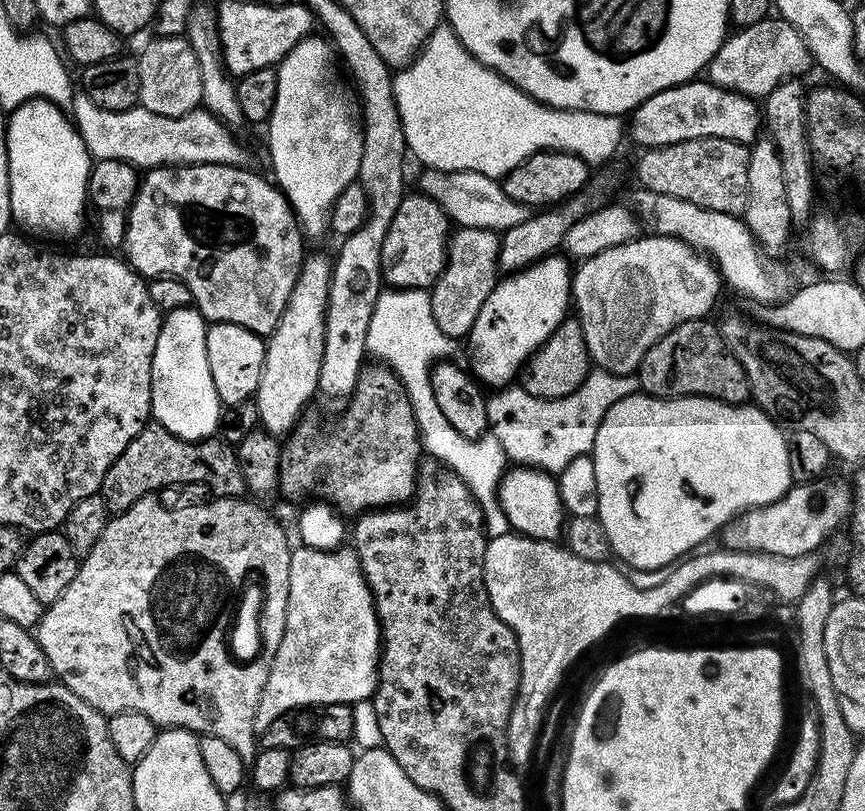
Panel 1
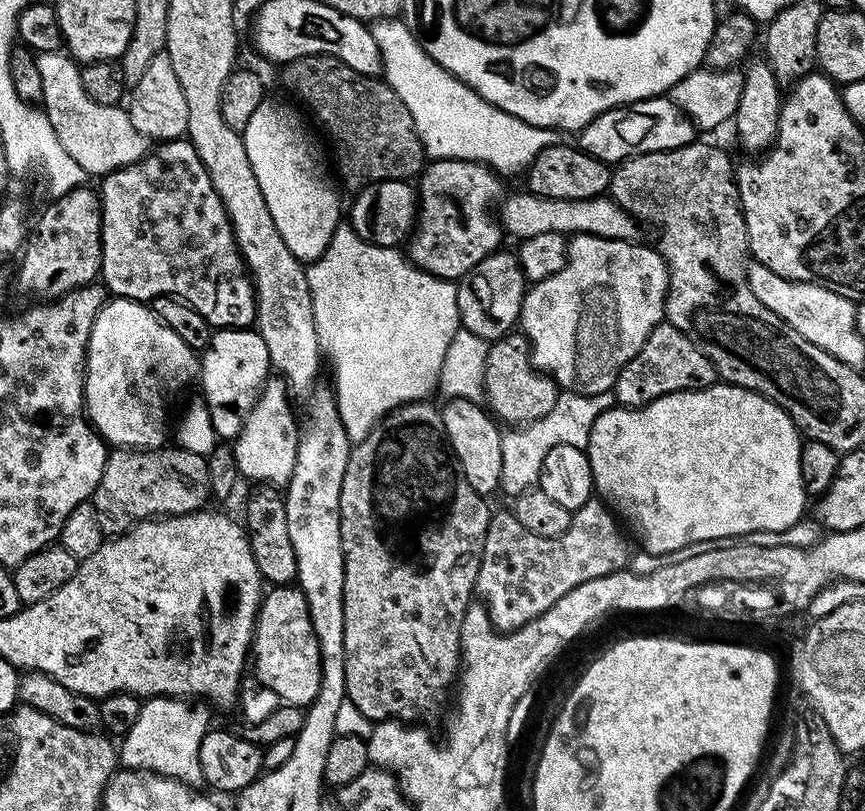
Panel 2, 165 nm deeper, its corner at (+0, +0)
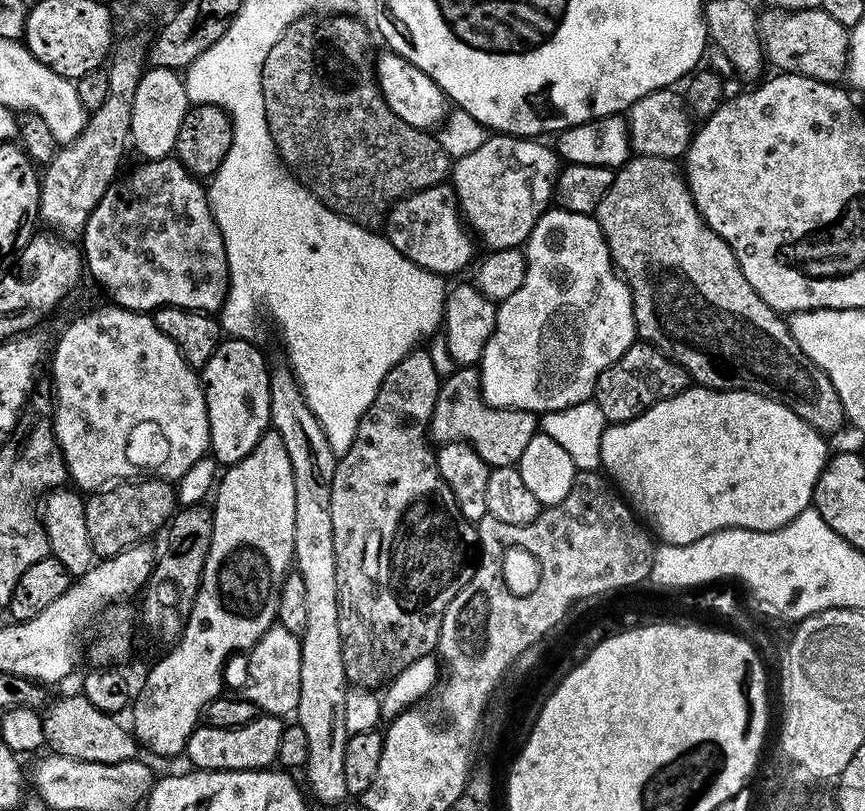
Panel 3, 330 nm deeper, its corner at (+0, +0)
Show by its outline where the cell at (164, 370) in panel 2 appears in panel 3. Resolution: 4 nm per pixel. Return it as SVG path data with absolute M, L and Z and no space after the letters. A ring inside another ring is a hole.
M107 306L108 308L96 308L77 320L72 320L64 328L60 341L54 344L52 356L52 384L56 387L56 405L52 408L50 423L52 432L56 436L58 446L64 455L64 461L68 467L71 483L77 489L99 490L113 482L123 482L139 477L143 474L148 478L159 478L169 482L178 482L199 460L205 459L210 448L210 426L206 414L206 398L204 397L204 385L197 369L188 365L186 358L178 354L178 346L158 330L158 326L152 321L151 315L143 312L131 312L128 308L119 306Z

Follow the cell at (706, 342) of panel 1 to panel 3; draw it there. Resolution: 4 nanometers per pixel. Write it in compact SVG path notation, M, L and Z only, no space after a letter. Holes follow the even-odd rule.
M637 342L632 344L618 362L606 366L596 383L594 399L608 424L625 424L635 416L641 416L658 402L682 394L690 386L688 371L674 362L654 345Z

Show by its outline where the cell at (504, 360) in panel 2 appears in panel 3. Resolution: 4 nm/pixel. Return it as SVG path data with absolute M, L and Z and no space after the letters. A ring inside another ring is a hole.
M457 367L449 376L441 379L430 429L431 439L437 445L450 442L468 444L488 464L489 469L493 469L519 465L526 446L530 446L530 438L537 434L537 413L495 408L484 401L480 393L480 374L475 367Z

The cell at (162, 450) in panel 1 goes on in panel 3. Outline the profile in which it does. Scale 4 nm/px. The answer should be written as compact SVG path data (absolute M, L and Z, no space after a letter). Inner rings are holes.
M133 478L93 491L84 501L93 557L109 560L130 546L151 541L151 536L155 537L167 525L177 508L177 489L159 478Z

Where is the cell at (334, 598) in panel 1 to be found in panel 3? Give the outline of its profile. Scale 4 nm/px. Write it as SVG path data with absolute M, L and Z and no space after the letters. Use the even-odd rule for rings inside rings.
M278 622L262 634L262 638L247 653L248 692L246 699L256 704L261 713L288 718L298 706L300 675L302 674L302 650L300 636L286 630Z

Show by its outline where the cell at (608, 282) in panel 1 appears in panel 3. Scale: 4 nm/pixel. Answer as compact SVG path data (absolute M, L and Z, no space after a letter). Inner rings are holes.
M559 206L549 207L548 211L543 212L538 218L534 230L529 234L523 254L526 258L526 278L522 278L522 286L518 286L518 290L514 290L514 294L510 294L510 298L499 301L494 334L490 334L478 365L480 393L483 394L484 401L495 408L526 410L527 412L543 414L554 410L562 410L566 406L574 406L583 400L593 399L596 383L602 374L602 370L606 370L606 366L618 362L618 358L622 358L622 354L626 354L626 350L632 344L637 343L638 337L636 323L634 322L632 292L628 288L628 281L620 275L616 265L612 263L608 243L602 234L595 215L567 212Z

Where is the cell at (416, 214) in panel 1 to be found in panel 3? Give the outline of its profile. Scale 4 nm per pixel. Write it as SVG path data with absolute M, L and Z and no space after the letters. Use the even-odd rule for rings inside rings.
M492 134L482 142L482 146L478 146L478 150L474 150L465 156L455 157L454 163L450 168L450 183L456 192L456 199L460 201L460 214L469 229L474 233L475 239L485 244L485 249L497 252L498 250L506 250L507 248L520 248L527 241L529 234L534 230L534 226L538 222L538 218L543 212L548 211L554 200L554 189L556 186L556 173L558 171L558 157L551 147L548 148L536 138L527 136L509 136L507 134Z

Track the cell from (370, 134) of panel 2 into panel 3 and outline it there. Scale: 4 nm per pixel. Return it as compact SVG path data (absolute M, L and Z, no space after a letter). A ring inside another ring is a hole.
M311 14L298 18L270 46L260 77L266 122L283 167L339 216L363 228L379 229L399 200L449 179L450 157L439 139L431 131L402 122L386 106L376 81L372 40L360 18Z

